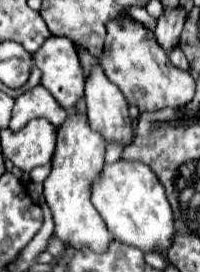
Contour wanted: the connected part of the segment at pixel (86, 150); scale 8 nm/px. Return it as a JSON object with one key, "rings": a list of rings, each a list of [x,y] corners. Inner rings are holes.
{"rings":[[[77,109],[69,111],[65,123],[57,127],[57,149],[51,159],[51,173],[45,179],[45,201],[53,211],[55,219],[55,235],[71,243],[73,249],[77,247],[91,247],[93,251],[105,251],[109,247],[109,231],[101,215],[91,203],[89,185],[97,179],[105,165],[105,137],[89,127],[87,113],[79,113]]]}

